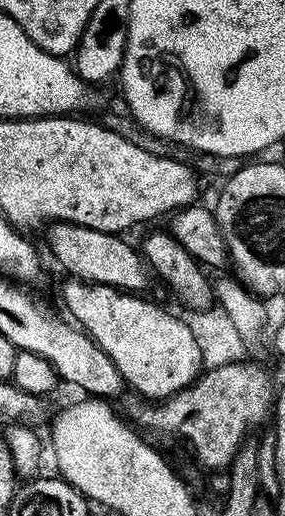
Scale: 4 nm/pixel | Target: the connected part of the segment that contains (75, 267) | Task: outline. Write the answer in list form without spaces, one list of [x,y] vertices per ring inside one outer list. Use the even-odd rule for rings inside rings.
[[[54,222],[48,231],[49,251],[57,258],[58,265],[66,271],[64,273],[66,276],[81,279],[84,283],[102,283],[108,287],[120,287],[121,290],[130,293],[141,293],[146,290],[144,287],[148,285],[150,279],[146,264],[138,248],[124,243],[121,240],[124,238],[120,234],[59,222]]]

